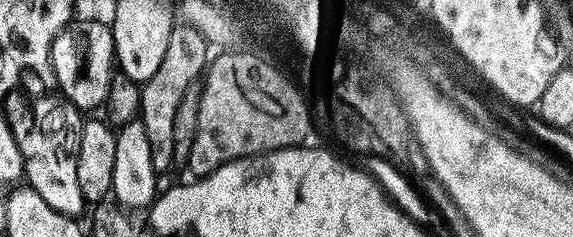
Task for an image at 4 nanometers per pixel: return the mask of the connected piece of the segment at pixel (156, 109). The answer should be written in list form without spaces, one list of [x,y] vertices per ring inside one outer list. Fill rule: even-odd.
[[[175,24],[172,35],[168,35],[168,48],[164,50],[164,59],[152,79],[141,86],[142,112],[140,120],[144,123],[144,132],[148,135],[148,148],[152,155],[152,167],[155,173],[167,172],[174,165],[172,151],[172,131],[174,130],[176,109],[180,105],[189,85],[203,76],[208,64],[208,46],[204,38],[192,27]]]

